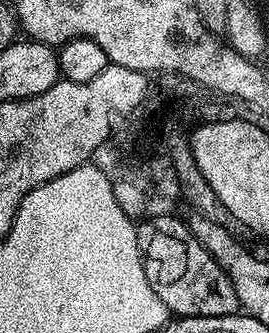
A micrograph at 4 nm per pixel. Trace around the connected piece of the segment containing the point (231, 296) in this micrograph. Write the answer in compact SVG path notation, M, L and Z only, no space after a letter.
M153 217L144 220L138 230L140 246L145 247L143 270L157 299L179 317L232 316L240 308L237 291L233 291L233 283L223 276L223 270L216 266L209 251L201 247L184 222L182 225L175 217Z

